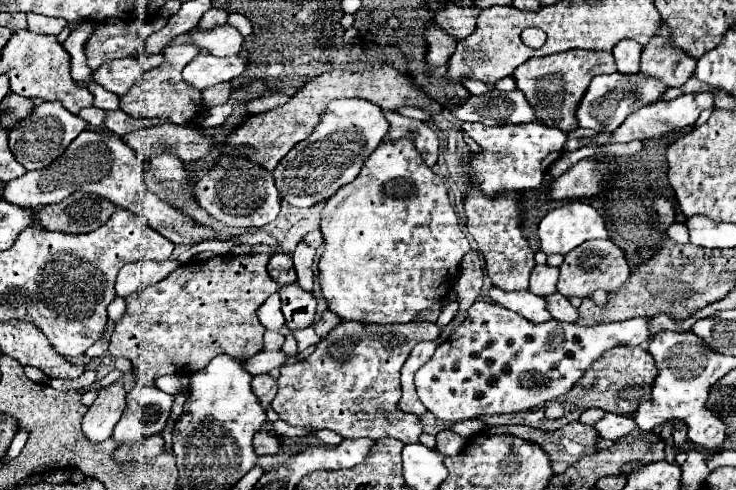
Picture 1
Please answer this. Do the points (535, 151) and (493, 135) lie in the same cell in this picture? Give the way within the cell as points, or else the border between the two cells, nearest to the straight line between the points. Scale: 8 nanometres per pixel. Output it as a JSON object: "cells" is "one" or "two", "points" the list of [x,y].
{"cells":"one","points":[[523,144]]}

